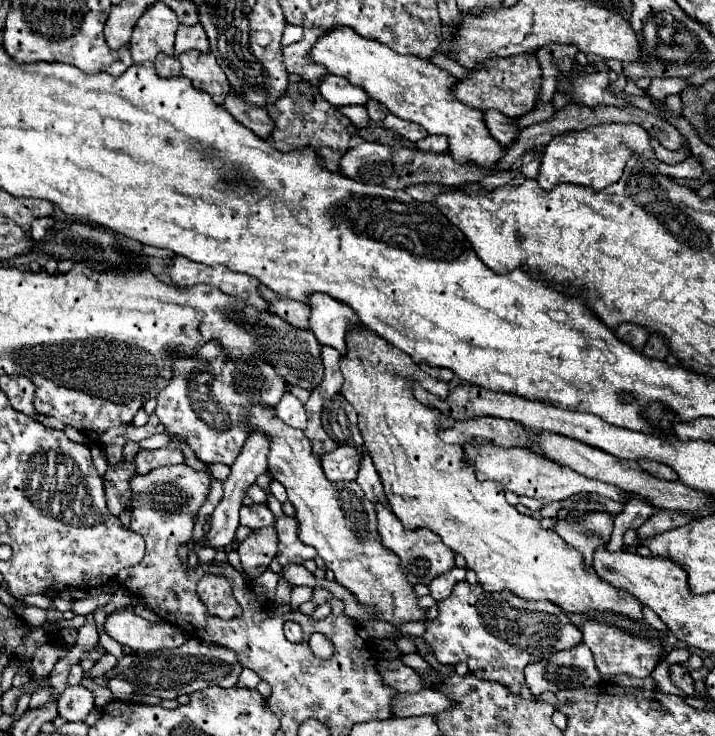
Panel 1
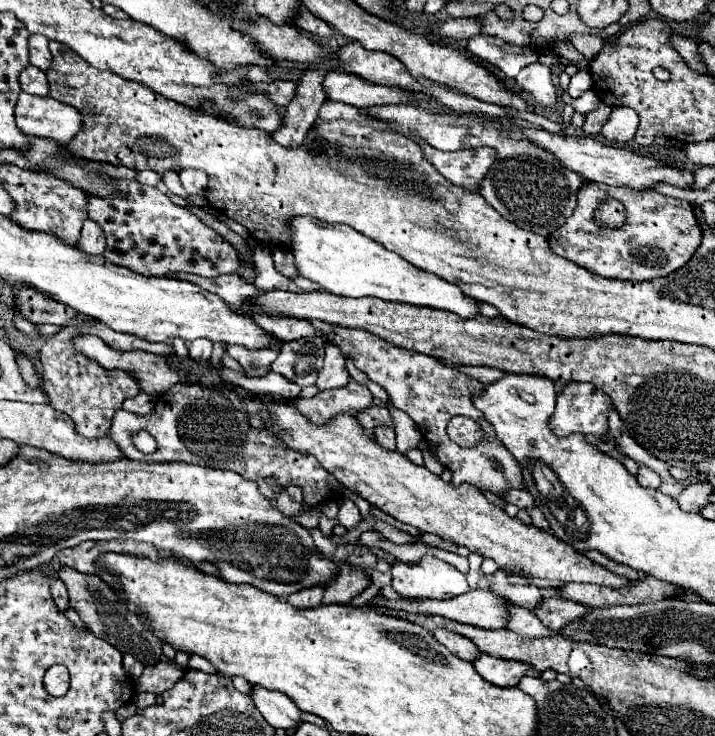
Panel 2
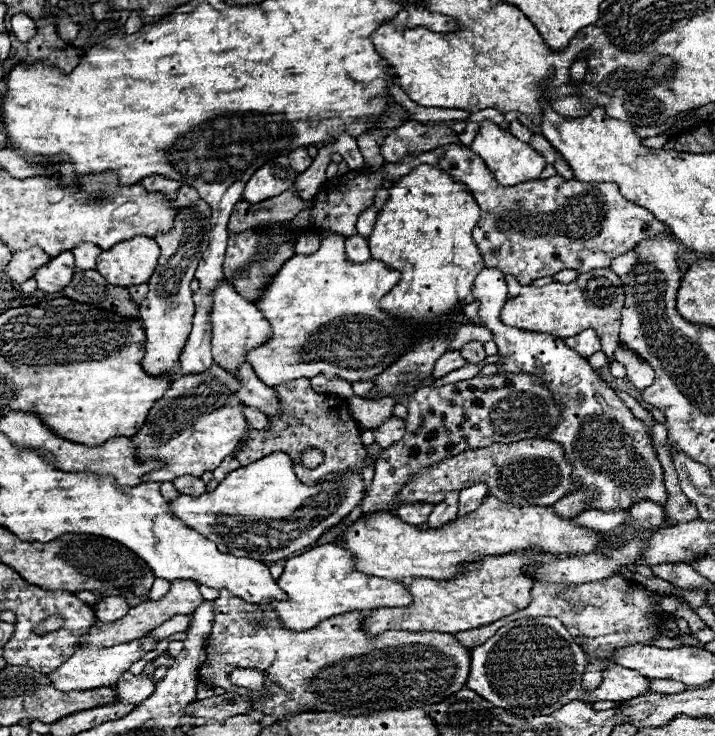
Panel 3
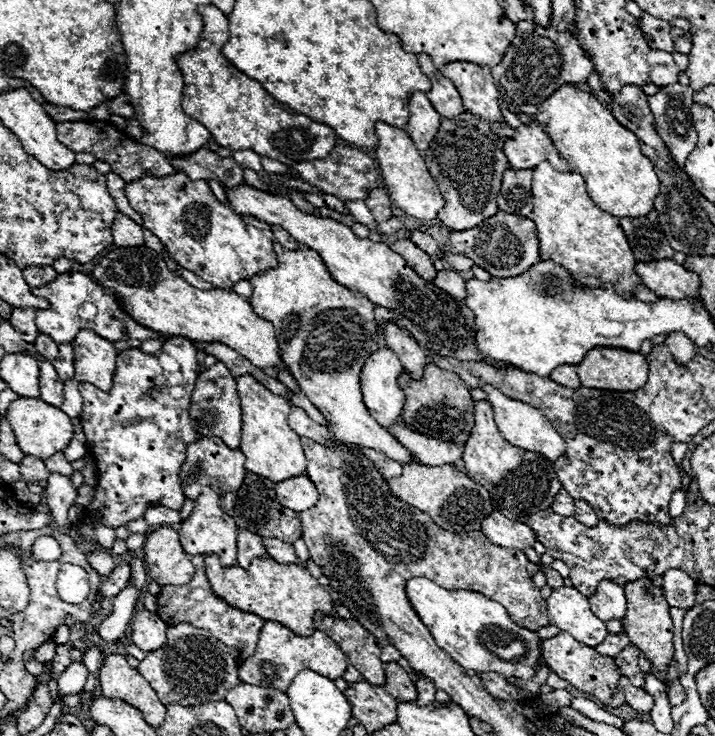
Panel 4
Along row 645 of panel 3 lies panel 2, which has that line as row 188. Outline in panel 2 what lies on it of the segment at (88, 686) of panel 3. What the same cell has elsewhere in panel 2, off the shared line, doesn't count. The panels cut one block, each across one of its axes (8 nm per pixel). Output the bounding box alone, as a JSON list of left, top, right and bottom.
[88,180,240,278]

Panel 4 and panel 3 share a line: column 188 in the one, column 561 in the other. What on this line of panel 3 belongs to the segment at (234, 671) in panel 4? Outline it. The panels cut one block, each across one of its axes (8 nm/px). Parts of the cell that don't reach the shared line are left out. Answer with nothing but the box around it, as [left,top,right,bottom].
[466,618,650,718]

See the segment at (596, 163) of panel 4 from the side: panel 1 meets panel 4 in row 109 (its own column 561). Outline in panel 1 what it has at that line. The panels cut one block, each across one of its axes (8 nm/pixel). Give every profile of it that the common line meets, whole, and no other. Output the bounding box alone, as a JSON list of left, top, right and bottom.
[340,328,644,622]

